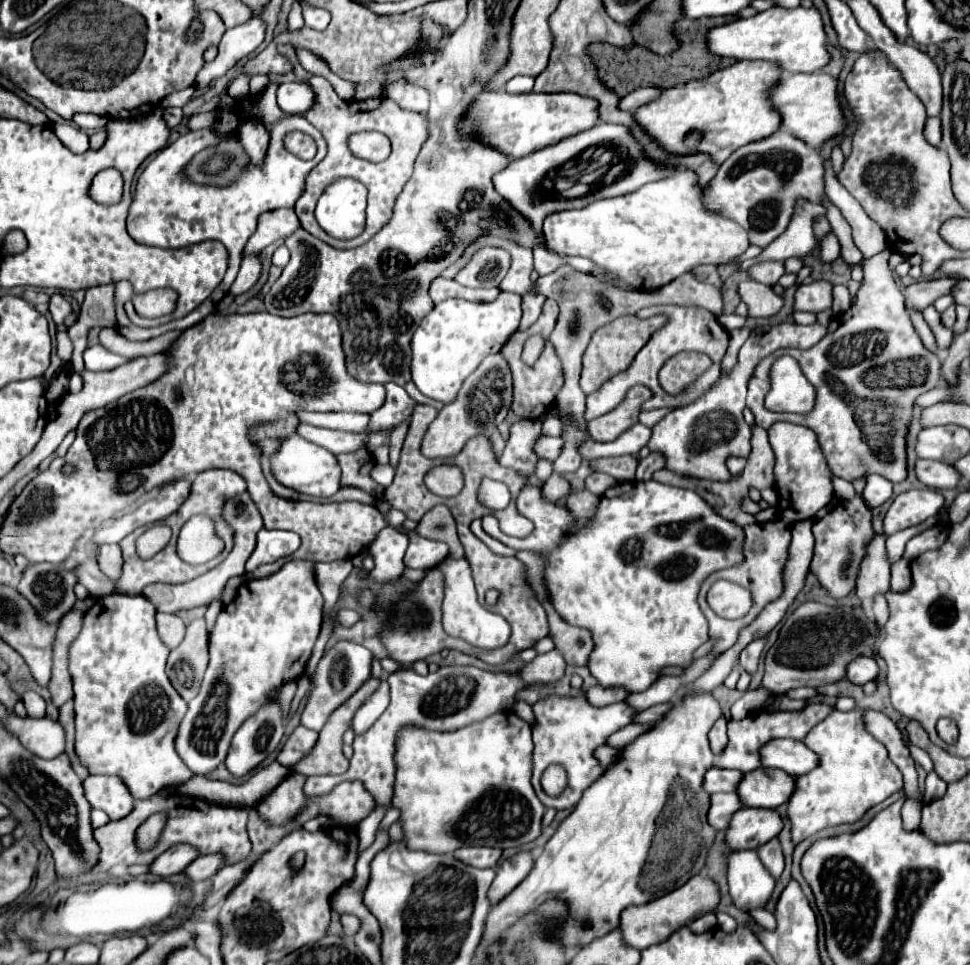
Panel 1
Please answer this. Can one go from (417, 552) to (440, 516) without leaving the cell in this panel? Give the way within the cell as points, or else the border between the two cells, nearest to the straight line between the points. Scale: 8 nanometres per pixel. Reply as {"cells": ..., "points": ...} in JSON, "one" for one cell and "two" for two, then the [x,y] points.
{"cells":"two","points":[[415,530],[416,532],[418,532],[418,535],[422,536],[423,538],[447,544],[447,546],[449,547],[448,557]]}

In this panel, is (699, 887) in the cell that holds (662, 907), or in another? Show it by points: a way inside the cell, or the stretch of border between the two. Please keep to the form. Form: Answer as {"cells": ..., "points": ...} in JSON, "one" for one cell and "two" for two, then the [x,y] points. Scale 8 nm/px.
{"cells":"one","points":[[683,896]]}

